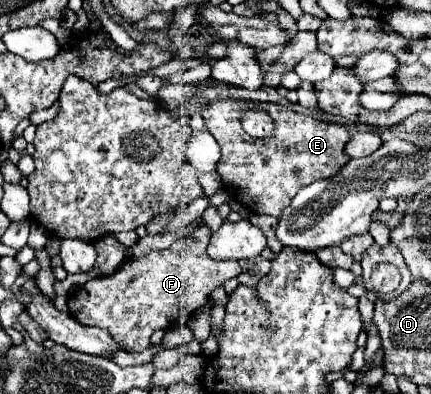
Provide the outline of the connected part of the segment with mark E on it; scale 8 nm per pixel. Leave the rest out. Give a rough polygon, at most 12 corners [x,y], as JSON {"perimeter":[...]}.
{"perimeter":[[224,99],[202,117],[218,175],[252,213],[280,217],[298,189],[350,161],[344,125],[272,105],[276,137]]}

